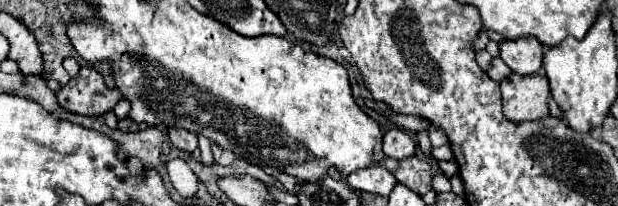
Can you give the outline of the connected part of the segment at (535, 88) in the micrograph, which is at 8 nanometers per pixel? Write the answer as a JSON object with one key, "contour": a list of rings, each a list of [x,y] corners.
{"contour":[[[511,73],[501,81],[503,113],[513,123],[537,121],[549,117],[547,95],[549,81],[543,75],[517,75]]]}

